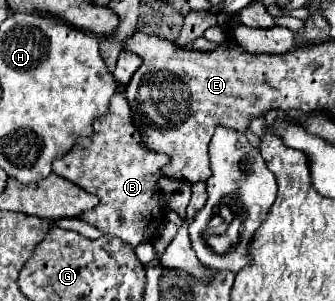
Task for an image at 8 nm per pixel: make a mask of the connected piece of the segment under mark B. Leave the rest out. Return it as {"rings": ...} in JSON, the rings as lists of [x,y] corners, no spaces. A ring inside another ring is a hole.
{"rings":[[[116,91],[108,113],[94,121],[94,133],[88,139],[78,139],[70,155],[52,163],[52,171],[100,199],[94,209],[80,215],[82,221],[106,235],[120,237],[134,249],[140,243],[152,243],[166,221],[164,209],[160,207],[164,193],[158,187],[158,179],[162,177],[162,167],[168,163],[168,155],[154,153],[142,143],[142,131],[132,119],[124,91]]]}

